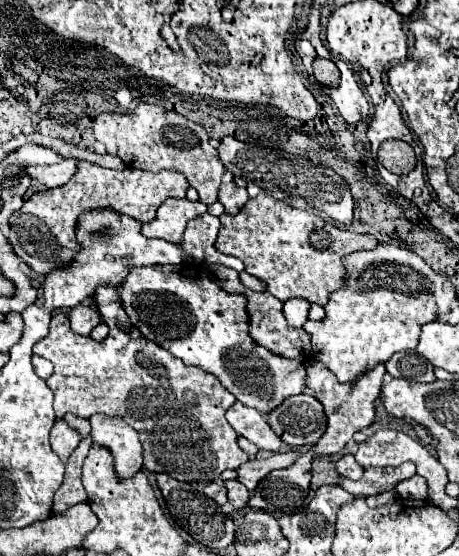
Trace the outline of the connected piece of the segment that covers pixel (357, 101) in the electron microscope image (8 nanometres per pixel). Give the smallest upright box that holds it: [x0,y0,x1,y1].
[327,58,369,124]

